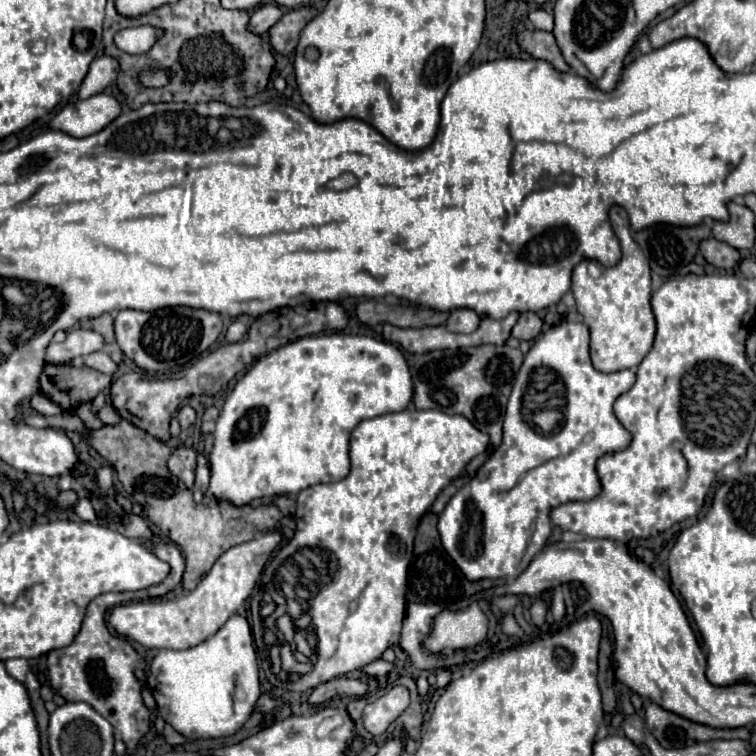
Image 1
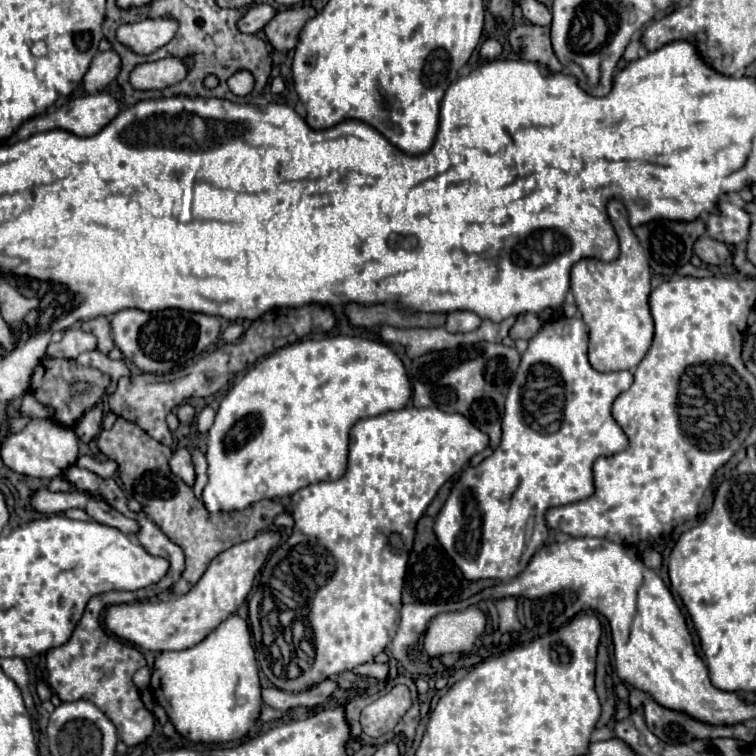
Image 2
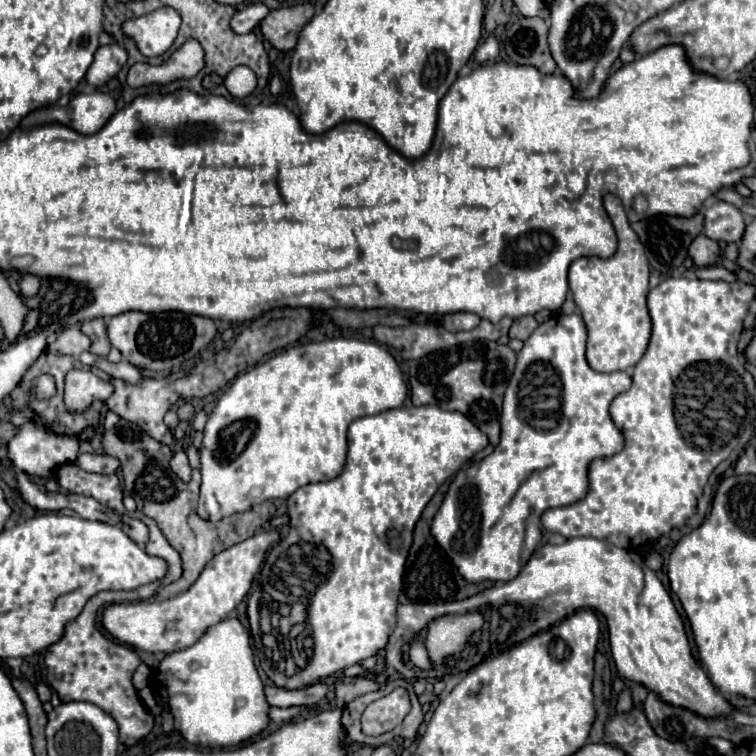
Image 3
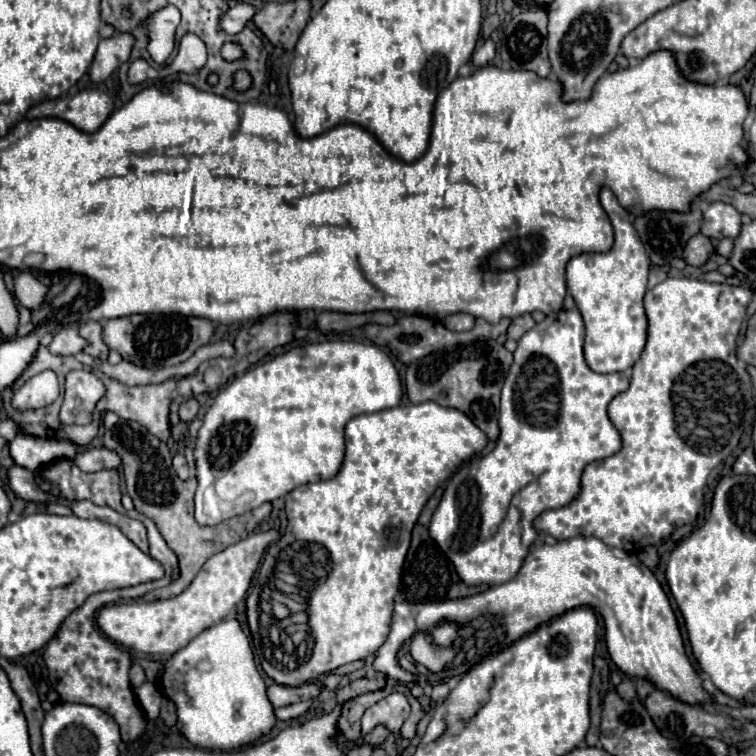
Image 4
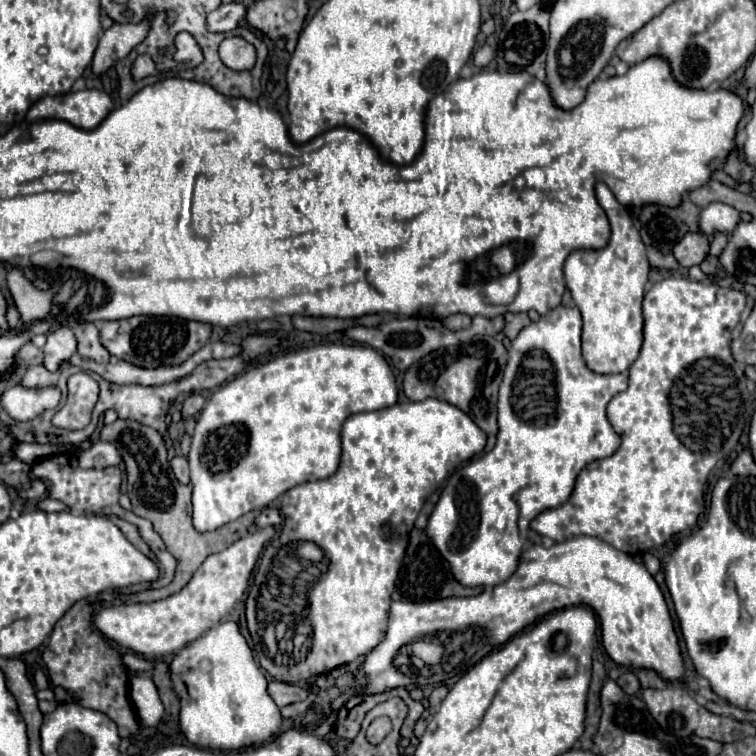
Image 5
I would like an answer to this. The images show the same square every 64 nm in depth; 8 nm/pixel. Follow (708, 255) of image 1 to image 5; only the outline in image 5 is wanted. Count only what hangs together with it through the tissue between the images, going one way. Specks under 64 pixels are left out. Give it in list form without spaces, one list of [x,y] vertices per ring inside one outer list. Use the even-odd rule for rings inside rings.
[[[688,232],[678,244],[672,248],[674,258],[680,262],[680,266],[694,266],[700,264],[708,254],[708,240],[702,232]]]

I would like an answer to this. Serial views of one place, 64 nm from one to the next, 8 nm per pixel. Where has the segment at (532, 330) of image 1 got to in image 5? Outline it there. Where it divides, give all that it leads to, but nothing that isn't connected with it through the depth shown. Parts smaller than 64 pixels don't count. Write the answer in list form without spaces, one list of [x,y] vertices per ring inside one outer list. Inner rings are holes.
[[[506,312],[504,314],[504,334],[512,340],[524,326],[530,324],[530,318],[526,312]]]

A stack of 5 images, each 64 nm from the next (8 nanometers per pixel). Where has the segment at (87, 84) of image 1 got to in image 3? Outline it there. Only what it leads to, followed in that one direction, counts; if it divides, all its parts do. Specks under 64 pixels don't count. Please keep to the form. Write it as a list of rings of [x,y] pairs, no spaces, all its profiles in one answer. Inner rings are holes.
[[[104,44],[96,50],[94,54],[94,62],[86,72],[86,80],[92,86],[104,86],[110,78],[114,78],[120,68],[126,64],[128,60],[128,52],[124,50],[124,46],[118,44]]]

